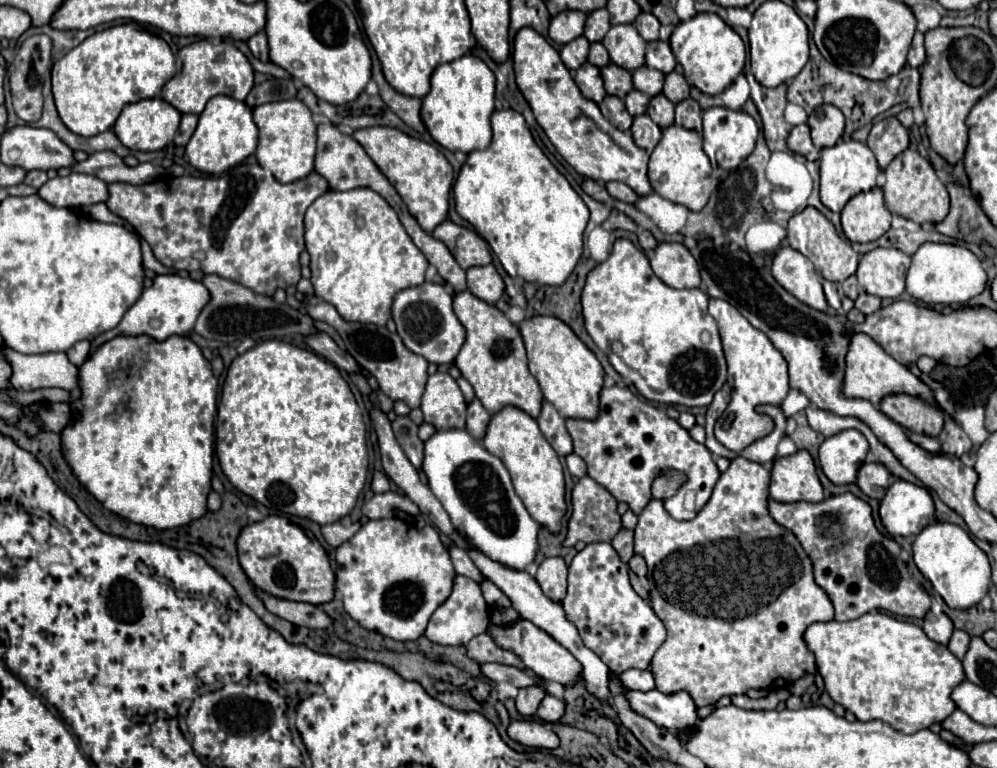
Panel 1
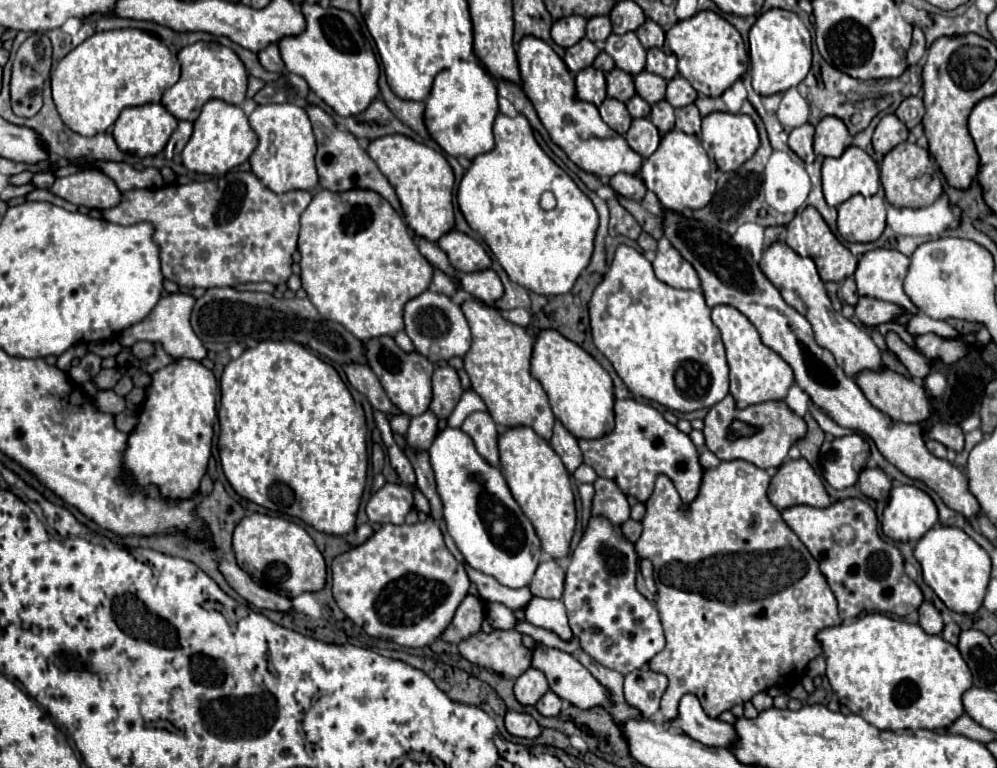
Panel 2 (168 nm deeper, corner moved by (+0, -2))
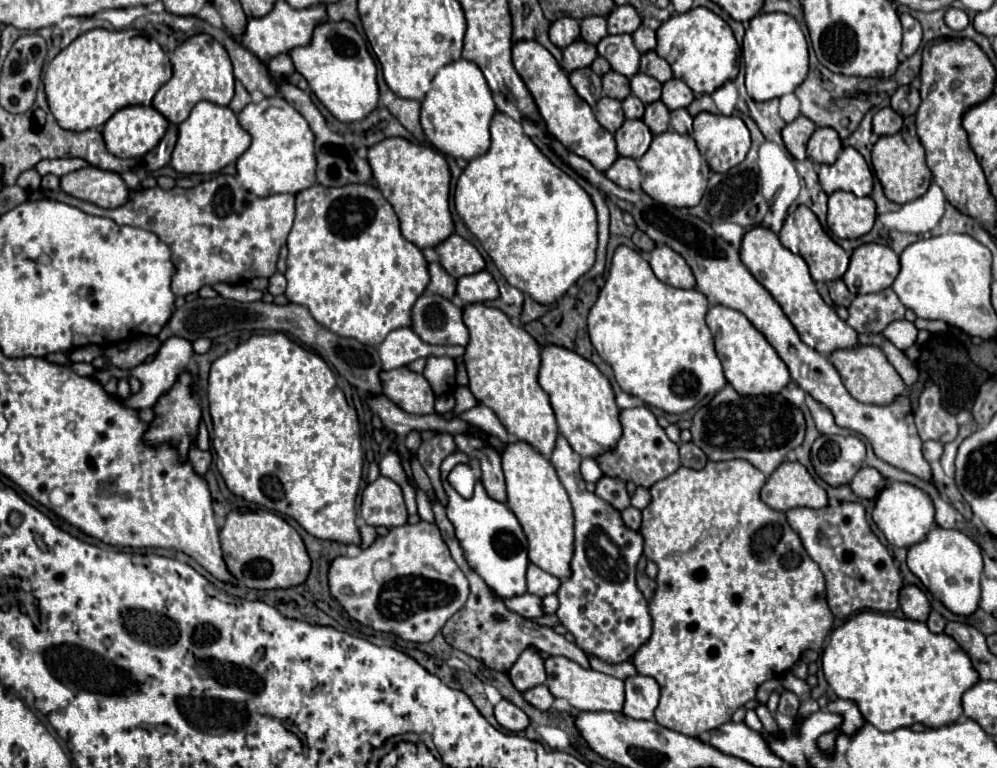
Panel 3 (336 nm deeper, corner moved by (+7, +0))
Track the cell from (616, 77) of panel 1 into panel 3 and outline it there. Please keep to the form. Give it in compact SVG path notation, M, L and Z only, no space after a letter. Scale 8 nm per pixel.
M609 70L609 72L603 76L603 92L605 92L605 96L609 96L609 98L625 100L625 98L631 94L629 78L627 78L627 76L621 76L619 72Z

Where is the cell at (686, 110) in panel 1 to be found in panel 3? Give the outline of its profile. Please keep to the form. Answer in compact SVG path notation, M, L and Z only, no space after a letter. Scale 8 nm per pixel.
M685 108L673 110L671 112L671 128L679 134L691 134L693 132L693 118L689 116L689 112Z

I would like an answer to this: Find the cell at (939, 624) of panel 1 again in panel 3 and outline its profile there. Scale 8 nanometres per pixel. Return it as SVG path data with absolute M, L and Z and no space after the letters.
M905 586L901 590L899 604L901 604L901 610L905 612L905 616L909 620L925 622L929 618L929 612L931 612L929 600L927 600L927 596L917 586Z

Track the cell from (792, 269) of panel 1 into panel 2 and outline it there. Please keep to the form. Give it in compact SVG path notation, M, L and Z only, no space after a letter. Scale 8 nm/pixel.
M774 242L762 252L760 268L762 268L764 276L780 290L786 304L790 304L796 312L804 314L804 318L810 322L810 326L814 330L816 344L830 350L834 354L838 366L848 376L854 378L856 370L880 370L882 360L880 360L880 350L876 348L874 340L870 338L870 334L866 330L858 328L852 320L844 318L840 312L836 312L832 308L832 302L824 288L824 282L820 280L820 276L816 272L816 264L810 258L802 258L784 242Z

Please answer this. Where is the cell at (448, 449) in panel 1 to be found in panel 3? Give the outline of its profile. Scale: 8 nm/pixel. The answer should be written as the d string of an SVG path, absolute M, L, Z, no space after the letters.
M457 448L441 462L441 482L443 482L445 494L449 498L445 510L447 510L447 518L455 526L455 536L463 548L463 554L465 554L469 566L499 596L509 598L515 594L525 594L527 592L525 570L529 566L527 538L525 538L525 532L523 532L519 520L515 518L515 514L509 510L507 504L493 500L485 492L483 484L477 484L477 488L469 500L465 500L463 496L457 496L457 492L453 492L453 488L449 488L449 484L445 484L445 476L449 476L449 468L453 468L453 464L465 464L465 460L469 460L467 454Z

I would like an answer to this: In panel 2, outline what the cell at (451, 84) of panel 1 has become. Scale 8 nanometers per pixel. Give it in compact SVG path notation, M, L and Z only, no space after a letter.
M458 62L450 68L442 70L434 78L432 92L426 100L426 128L430 136L438 142L438 146L458 158L464 156L468 160L486 154L494 148L492 124L498 114L498 98L496 98L496 84L486 74L486 70L476 62Z

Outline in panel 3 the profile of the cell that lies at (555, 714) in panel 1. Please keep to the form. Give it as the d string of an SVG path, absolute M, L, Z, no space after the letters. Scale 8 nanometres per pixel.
M545 684L527 690L523 696L525 696L525 700L527 700L531 706L535 706L537 710L549 710L551 704L553 704L553 700L555 700Z

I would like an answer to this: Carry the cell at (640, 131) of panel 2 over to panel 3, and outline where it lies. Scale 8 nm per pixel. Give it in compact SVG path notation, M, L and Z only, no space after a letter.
M625 120L623 126L615 132L619 154L635 160L639 160L647 152L651 138L653 134L643 120Z

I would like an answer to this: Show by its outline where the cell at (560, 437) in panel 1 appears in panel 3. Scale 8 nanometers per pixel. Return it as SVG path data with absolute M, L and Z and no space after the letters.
M559 434L551 454L561 484L565 486L575 512L575 554L571 558L571 576L561 580L557 590L559 622L575 636L575 644L587 654L607 664L621 664L635 656L637 648L649 642L653 632L647 600L635 584L635 566L643 554L643 538L627 528L621 514L585 490L579 474L581 456Z

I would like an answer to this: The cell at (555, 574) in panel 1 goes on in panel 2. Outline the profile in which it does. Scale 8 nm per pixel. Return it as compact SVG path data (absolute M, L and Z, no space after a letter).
M556 560L540 562L530 590L538 598L562 598L564 590L564 566Z

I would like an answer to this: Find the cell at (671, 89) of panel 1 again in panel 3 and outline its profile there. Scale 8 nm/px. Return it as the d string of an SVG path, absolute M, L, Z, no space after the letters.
M671 78L663 84L663 94L661 94L661 102L669 108L669 110L677 110L677 108L687 108L693 102L693 92L691 88L679 80L679 78Z

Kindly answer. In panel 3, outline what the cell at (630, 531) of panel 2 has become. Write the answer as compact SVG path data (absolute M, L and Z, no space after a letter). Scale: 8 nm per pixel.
M633 506L625 508L625 510L621 512L621 518L623 518L623 522L625 522L627 528L639 530L639 526L641 526L641 512L639 512L637 508L633 508Z

